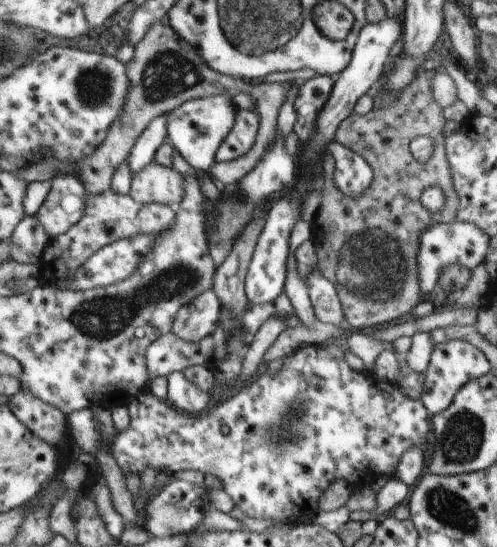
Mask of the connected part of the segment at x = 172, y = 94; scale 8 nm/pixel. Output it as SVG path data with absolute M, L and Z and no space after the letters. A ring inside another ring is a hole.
M158 23L154 25L143 41L140 41L135 48L133 59L128 63L130 77L129 98L126 99L125 110L119 114L110 127L110 133L105 142L98 147L87 158L81 162L61 162L55 160L39 161L23 170L17 172L29 183L35 181L51 180L60 175L60 170L74 171L81 180L87 192L100 194L112 189L112 181L115 172L123 162L128 159L137 140L143 135L146 127L159 116L167 116L172 110L177 109L186 101L211 97L211 95L237 95L247 94L258 114L257 139L254 145L242 155L242 157L230 162L215 162L210 169L209 176L219 186L240 180L245 172L252 170L260 161L266 149L276 138L276 117L290 86L293 81L273 82L245 81L233 76L228 76L215 71L201 57L201 54L189 43L186 42L171 26Z

